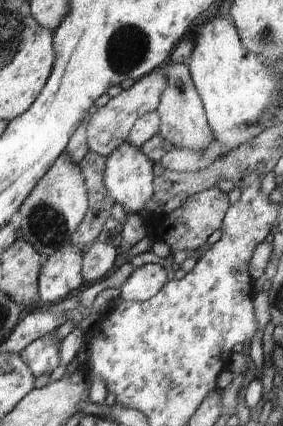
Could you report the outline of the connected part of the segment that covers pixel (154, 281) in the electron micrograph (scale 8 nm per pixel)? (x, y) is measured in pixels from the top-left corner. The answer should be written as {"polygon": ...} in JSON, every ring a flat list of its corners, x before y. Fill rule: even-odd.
{"polygon":[[145,264,136,268,121,286,121,299,143,302,164,287,166,270,158,264]]}

